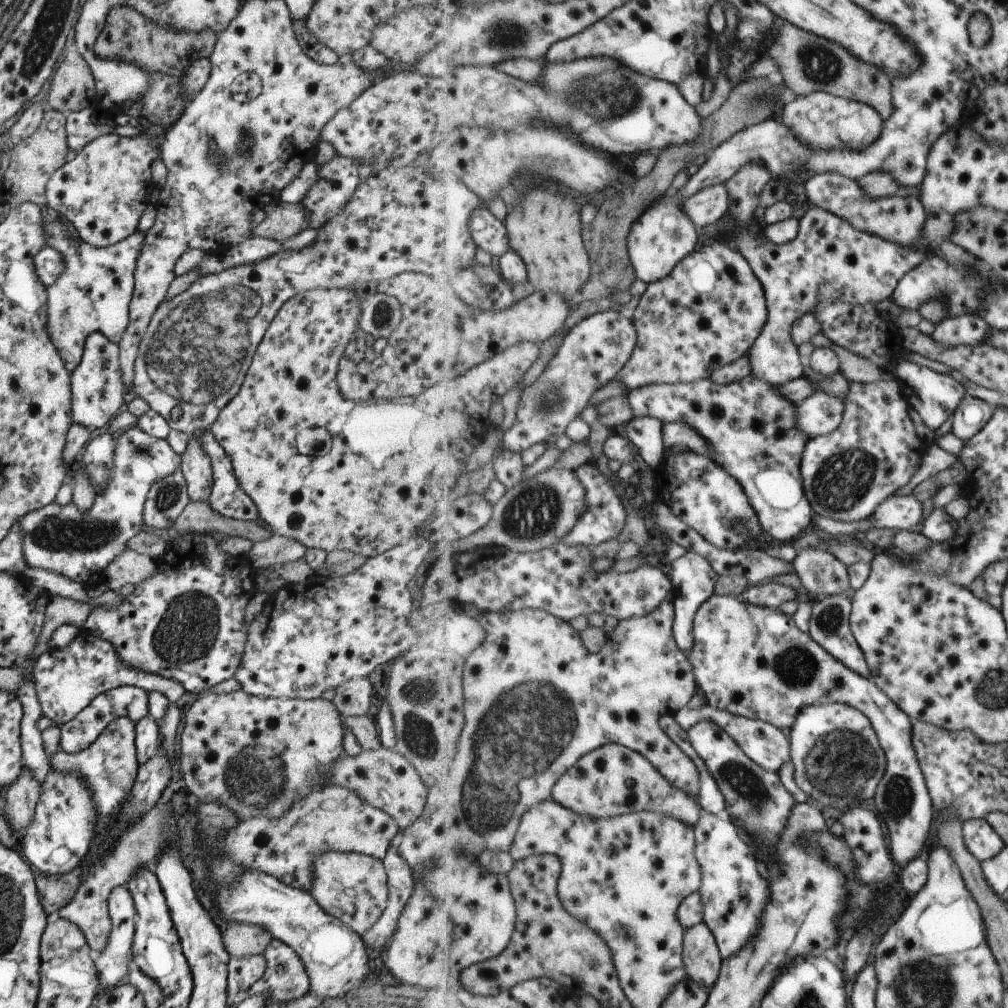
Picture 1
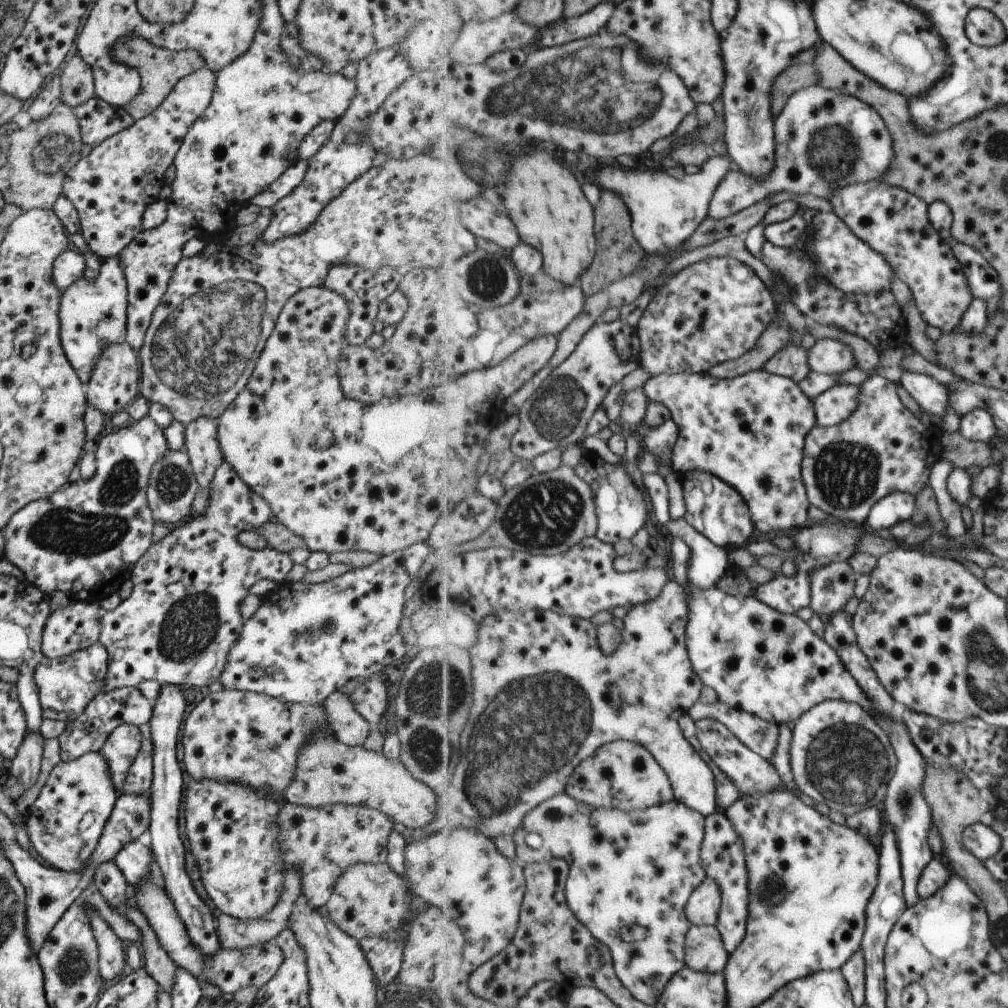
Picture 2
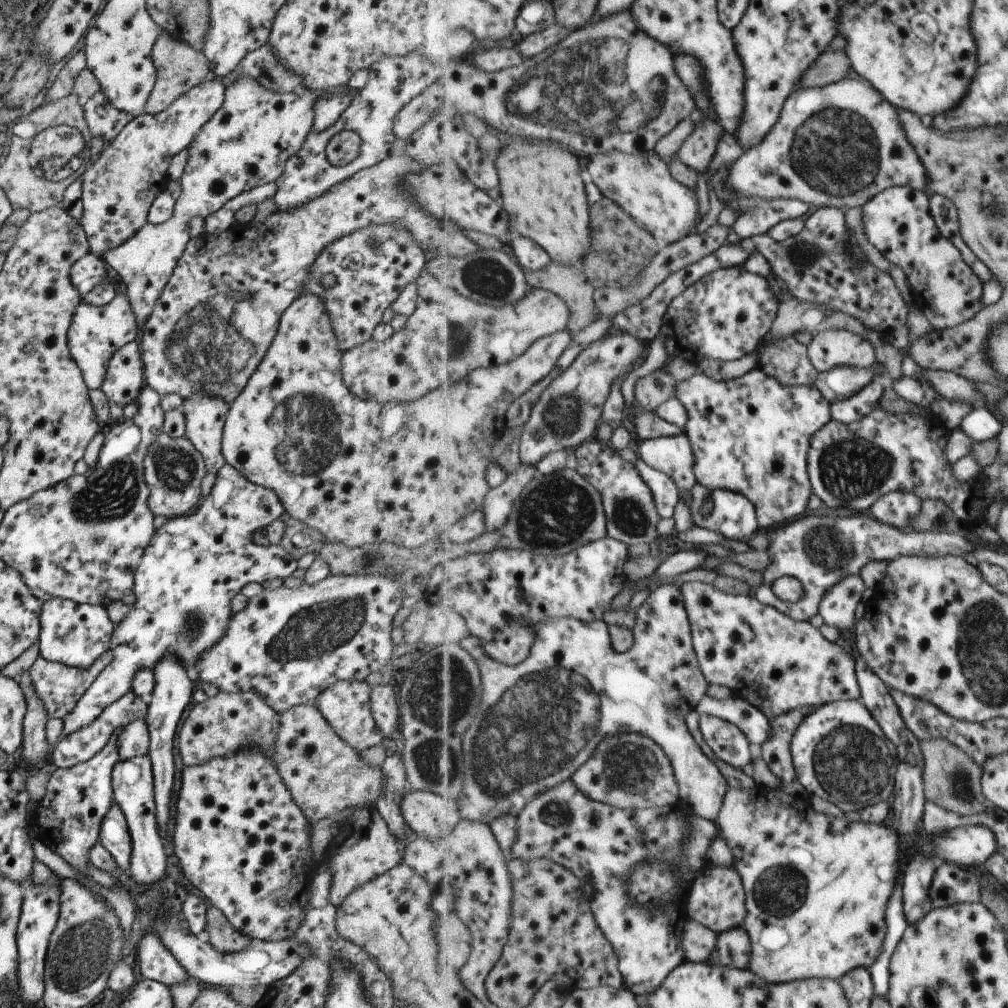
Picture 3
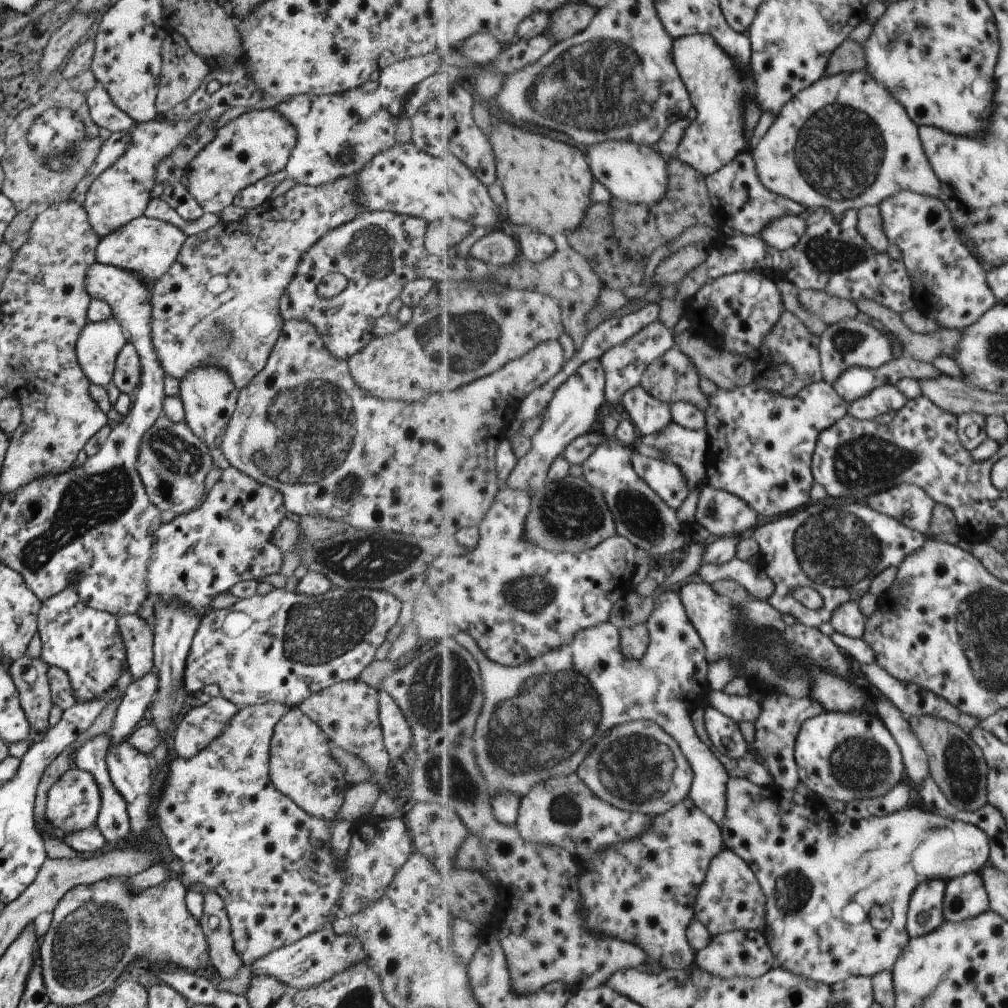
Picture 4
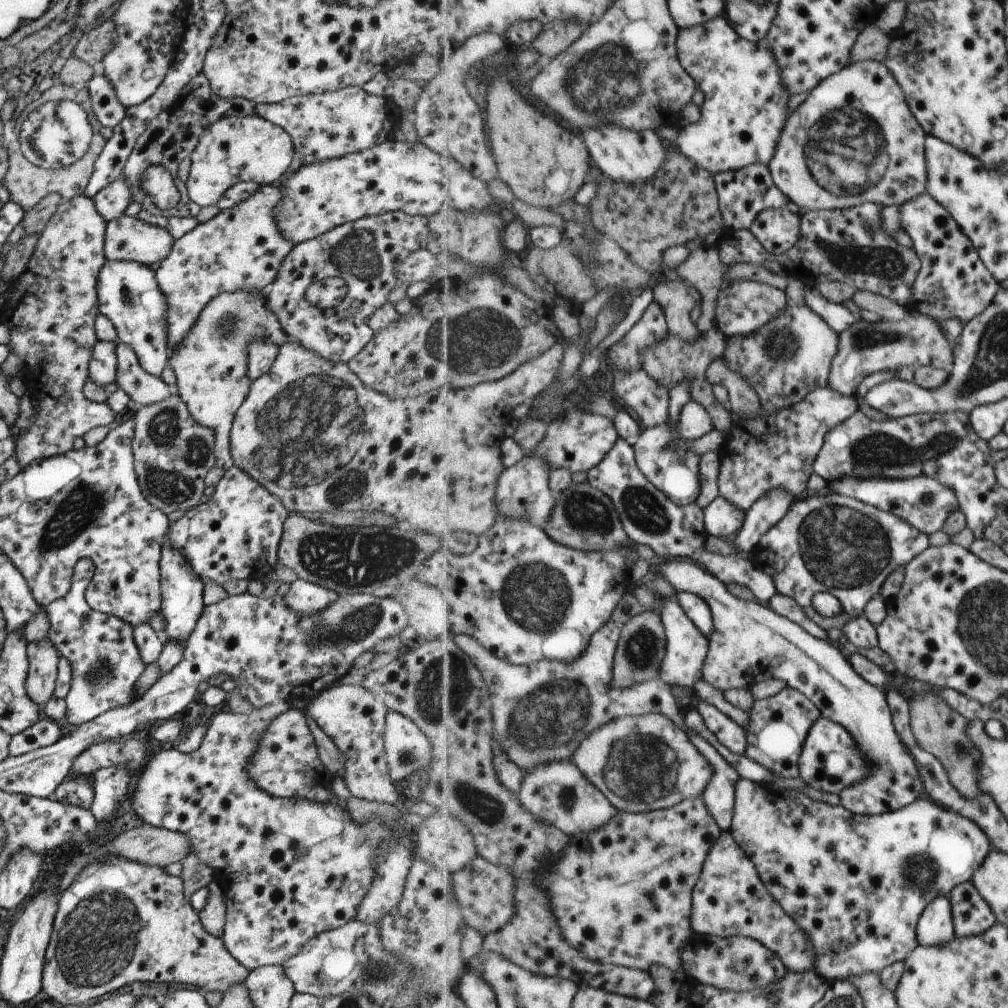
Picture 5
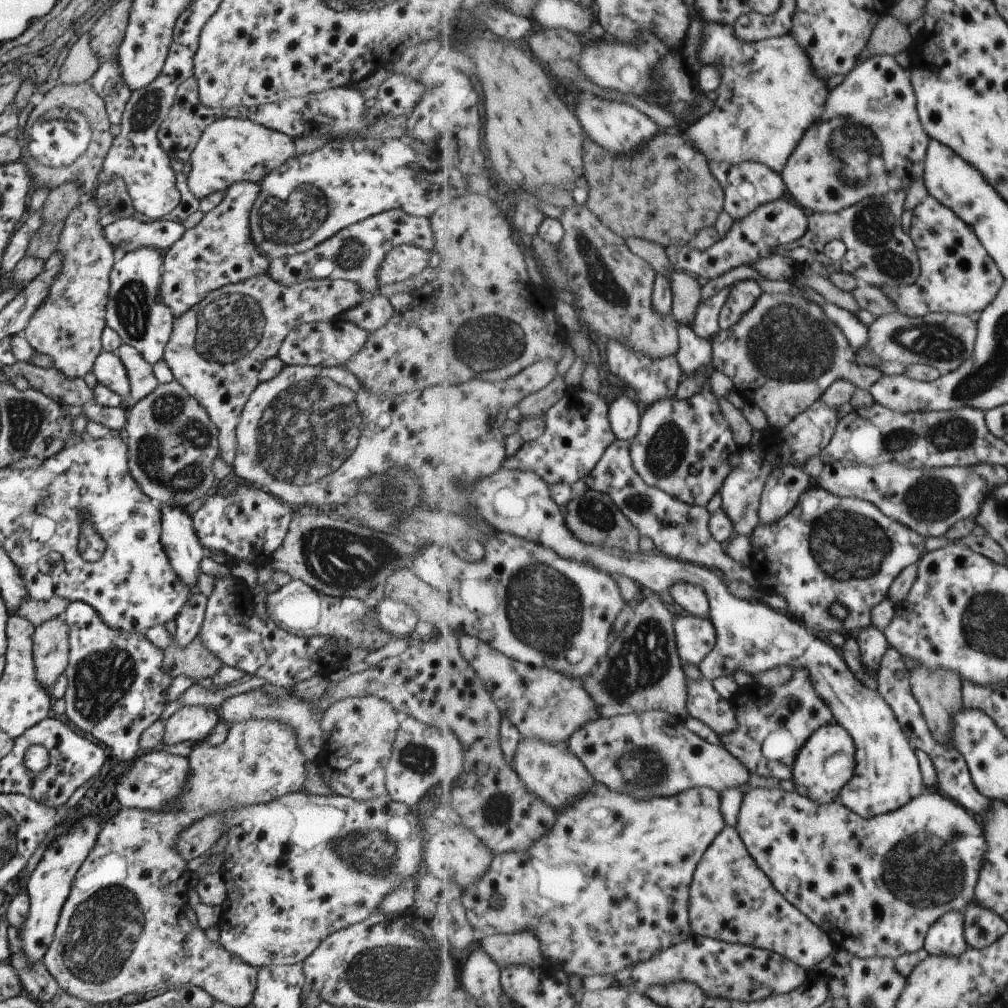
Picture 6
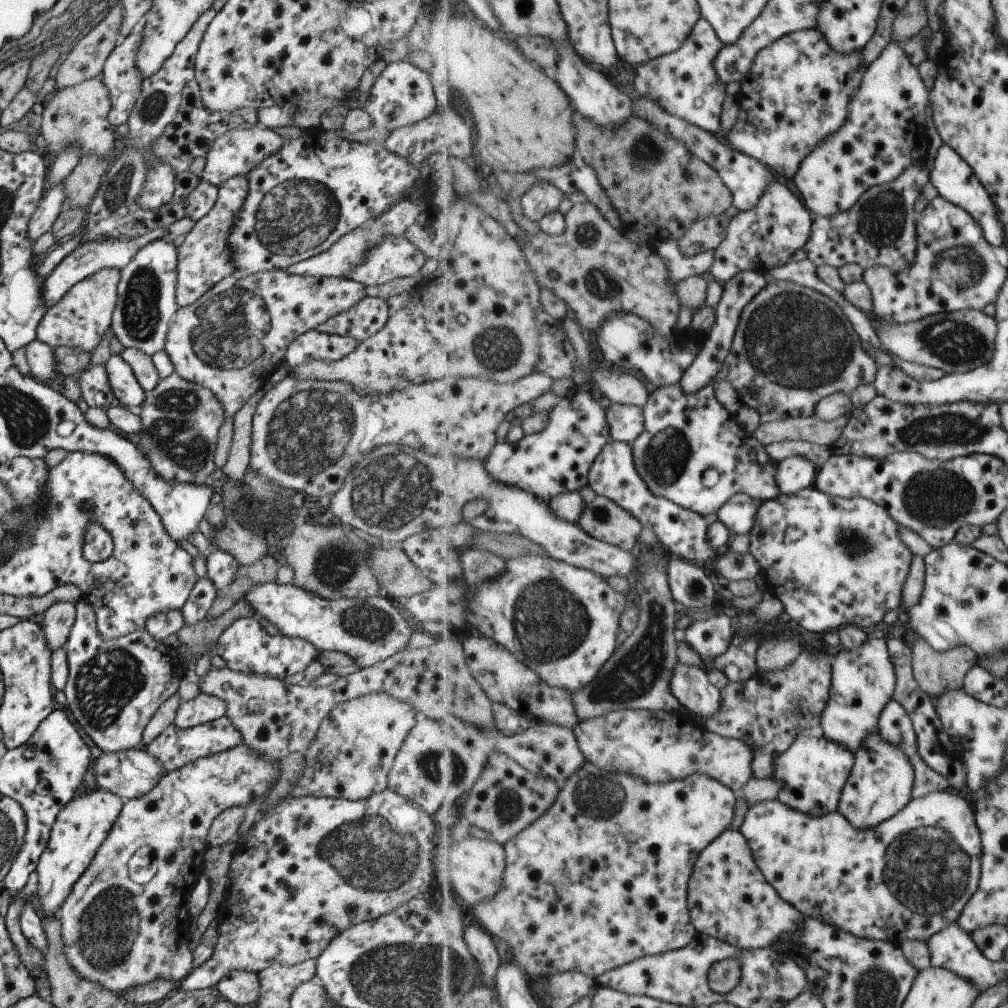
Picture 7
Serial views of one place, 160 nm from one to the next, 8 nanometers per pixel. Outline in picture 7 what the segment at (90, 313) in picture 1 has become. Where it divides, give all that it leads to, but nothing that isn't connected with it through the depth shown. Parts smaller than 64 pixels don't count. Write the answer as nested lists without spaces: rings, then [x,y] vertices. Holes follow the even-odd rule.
[[[111,355],[103,364],[105,376],[112,396],[119,401],[122,407],[137,408],[143,402],[145,393],[138,386],[131,368],[127,366],[119,355]]]

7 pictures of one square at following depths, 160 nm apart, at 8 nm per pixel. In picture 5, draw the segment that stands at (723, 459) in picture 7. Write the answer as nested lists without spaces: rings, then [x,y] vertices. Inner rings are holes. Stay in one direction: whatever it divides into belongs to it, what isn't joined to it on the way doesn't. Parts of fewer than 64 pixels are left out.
[[[691,399],[681,411],[677,422],[668,421],[663,425],[645,427],[635,444],[636,461],[651,484],[678,505],[697,502],[701,490],[705,490],[705,474],[701,474],[702,454],[693,450],[697,438],[716,429],[712,414],[708,408],[695,399]]]

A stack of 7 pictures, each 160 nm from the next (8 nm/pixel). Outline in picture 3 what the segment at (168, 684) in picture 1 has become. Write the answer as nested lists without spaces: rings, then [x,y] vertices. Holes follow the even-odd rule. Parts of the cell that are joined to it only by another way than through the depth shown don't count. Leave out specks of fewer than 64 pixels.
[[[107,650],[87,670],[77,670],[73,667],[65,666],[55,661],[48,661],[37,657],[37,660],[28,668],[31,679],[32,689],[38,696],[38,699],[44,704],[48,718],[62,718],[77,704],[77,701],[89,685],[95,680],[95,677],[109,664],[112,659],[112,652]]]

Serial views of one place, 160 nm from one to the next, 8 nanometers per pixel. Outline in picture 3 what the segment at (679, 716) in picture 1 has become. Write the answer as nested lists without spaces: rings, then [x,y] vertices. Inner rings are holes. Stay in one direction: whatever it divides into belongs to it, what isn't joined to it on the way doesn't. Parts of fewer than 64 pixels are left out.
[[[705,695],[696,709],[701,715],[713,715],[738,726],[751,743],[761,747],[772,737],[770,718],[754,704],[739,696],[715,699]]]

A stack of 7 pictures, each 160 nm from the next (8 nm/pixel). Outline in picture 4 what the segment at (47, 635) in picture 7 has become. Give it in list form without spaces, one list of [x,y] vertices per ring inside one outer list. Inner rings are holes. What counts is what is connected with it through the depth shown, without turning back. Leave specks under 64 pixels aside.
[[[25,654],[8,666],[8,673],[18,692],[20,707],[33,731],[41,731],[48,726],[47,716],[52,704],[47,669],[48,665],[39,657],[29,658]]]

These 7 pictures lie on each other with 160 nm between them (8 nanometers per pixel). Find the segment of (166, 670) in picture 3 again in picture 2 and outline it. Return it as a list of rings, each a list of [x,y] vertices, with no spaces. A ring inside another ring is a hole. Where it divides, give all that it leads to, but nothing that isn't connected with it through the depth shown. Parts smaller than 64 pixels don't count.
[[[160,685],[157,698],[152,706],[152,713],[147,722],[152,744],[152,779],[147,796],[150,800],[149,814],[150,821],[148,831],[150,836],[151,854],[155,862],[156,872],[161,878],[163,890],[171,899],[177,916],[185,927],[187,936],[201,952],[205,960],[220,947],[216,937],[213,917],[207,905],[201,901],[199,896],[193,891],[191,882],[183,868],[185,850],[179,839],[179,828],[177,827],[177,816],[179,816],[179,798],[181,798],[181,770],[177,763],[175,754],[175,744],[177,743],[177,732],[179,724],[183,720],[183,710],[188,703],[189,697],[183,696],[179,685]]]

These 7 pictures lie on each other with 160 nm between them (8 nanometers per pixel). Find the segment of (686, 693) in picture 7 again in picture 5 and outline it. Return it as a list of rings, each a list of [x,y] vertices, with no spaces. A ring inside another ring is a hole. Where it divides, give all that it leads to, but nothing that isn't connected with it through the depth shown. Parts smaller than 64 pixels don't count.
[[[698,699],[697,710],[703,715],[709,730],[715,733],[735,754],[745,755],[748,748],[748,731],[713,703]]]

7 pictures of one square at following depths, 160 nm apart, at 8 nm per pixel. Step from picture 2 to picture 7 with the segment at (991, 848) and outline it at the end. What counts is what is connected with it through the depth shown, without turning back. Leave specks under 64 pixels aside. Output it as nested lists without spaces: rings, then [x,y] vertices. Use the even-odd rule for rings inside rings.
[[[953,790],[913,798],[912,802],[909,802],[909,805],[901,810],[900,814],[885,820],[880,826],[875,826],[875,829],[856,829],[853,822],[849,822],[840,811],[819,817],[803,814],[803,812],[791,808],[789,804],[781,802],[779,798],[775,798],[775,800],[765,800],[765,802],[759,802],[755,806],[750,806],[739,830],[748,839],[754,859],[761,872],[763,872],[768,882],[780,892],[786,902],[801,910],[805,917],[823,920],[825,924],[837,926],[837,928],[841,928],[845,932],[851,932],[851,934],[867,940],[885,940],[885,942],[891,942],[899,946],[907,942],[907,940],[929,941],[929,938],[932,938],[937,932],[941,932],[949,924],[959,921],[967,902],[973,898],[980,886],[983,847],[972,799]]]

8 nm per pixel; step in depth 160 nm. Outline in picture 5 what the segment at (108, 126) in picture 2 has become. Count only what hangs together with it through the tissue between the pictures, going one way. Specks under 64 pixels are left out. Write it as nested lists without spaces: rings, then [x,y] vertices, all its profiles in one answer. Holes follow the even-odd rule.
[[[103,75],[92,76],[86,86],[91,110],[100,126],[117,126],[125,116],[125,107],[117,100],[111,83]]]

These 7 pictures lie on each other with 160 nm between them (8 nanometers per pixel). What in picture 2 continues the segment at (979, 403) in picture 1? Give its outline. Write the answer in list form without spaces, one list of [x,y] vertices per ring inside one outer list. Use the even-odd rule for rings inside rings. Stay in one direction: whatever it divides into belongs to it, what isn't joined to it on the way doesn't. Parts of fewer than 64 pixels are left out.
[[[985,409],[965,413],[959,424],[961,434],[972,441],[991,443],[1000,433],[993,415]]]

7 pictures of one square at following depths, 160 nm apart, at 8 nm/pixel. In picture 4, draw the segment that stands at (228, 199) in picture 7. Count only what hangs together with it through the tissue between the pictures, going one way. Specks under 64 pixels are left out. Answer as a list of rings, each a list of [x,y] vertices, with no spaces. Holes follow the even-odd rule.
[[[339,177],[330,183],[316,187],[295,185],[284,194],[265,199],[253,208],[246,209],[240,219],[219,222],[207,230],[187,235],[172,265],[150,285],[152,345],[164,376],[180,381],[192,368],[201,365],[223,367],[239,390],[265,366],[267,357],[281,332],[278,298],[293,276],[300,256],[328,230],[349,222],[357,213],[354,202],[356,181],[351,177]],[[223,274],[227,280],[226,290],[219,294],[207,291],[205,284],[211,276]]]

